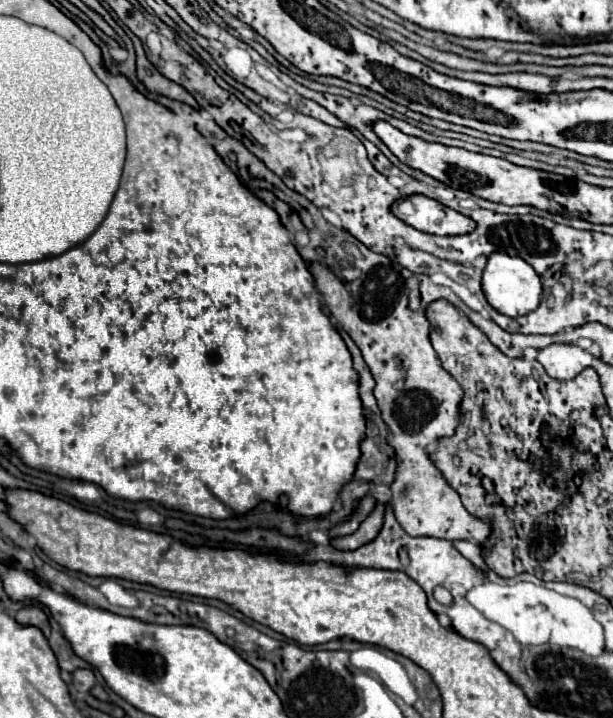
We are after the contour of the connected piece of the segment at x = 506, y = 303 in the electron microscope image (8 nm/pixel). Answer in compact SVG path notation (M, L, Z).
M492 253L488 257L484 275L482 275L482 289L488 303L508 317L518 317L534 311L540 305L542 297L542 283L538 273L520 257L510 257L506 253Z

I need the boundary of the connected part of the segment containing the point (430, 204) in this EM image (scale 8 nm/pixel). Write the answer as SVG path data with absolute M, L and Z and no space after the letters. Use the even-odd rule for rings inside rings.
M424 195L404 197L390 209L406 225L432 235L464 235L476 227L474 221L470 221L466 215Z

